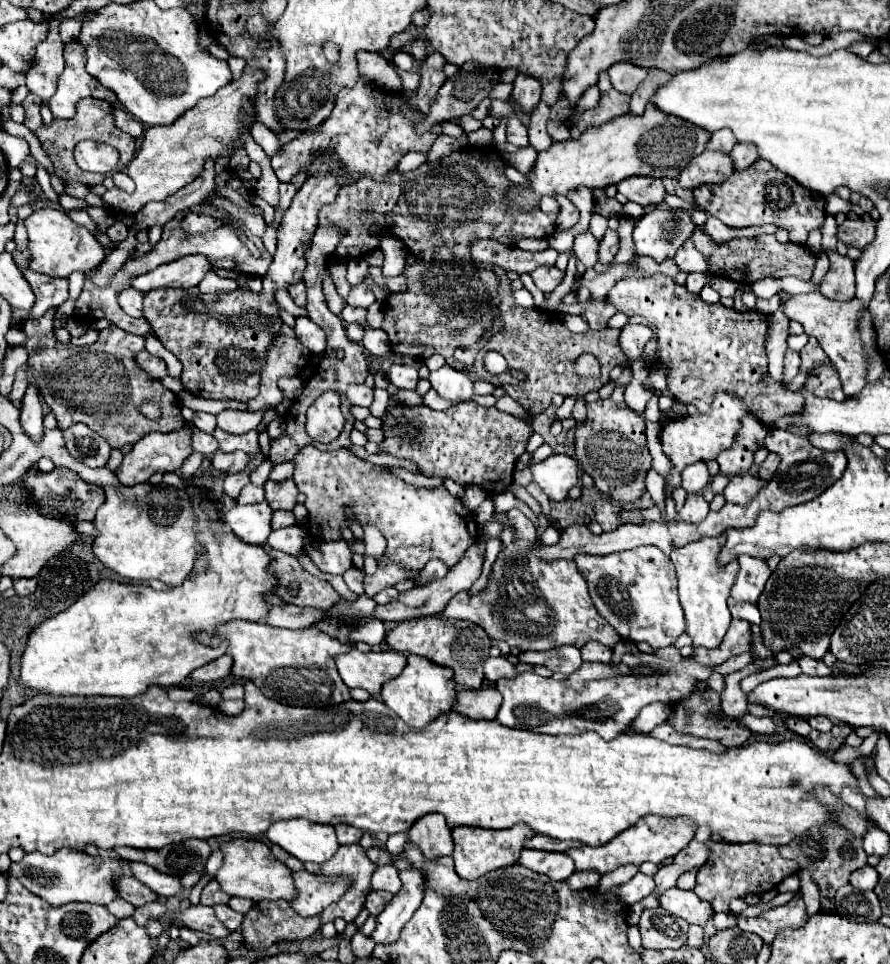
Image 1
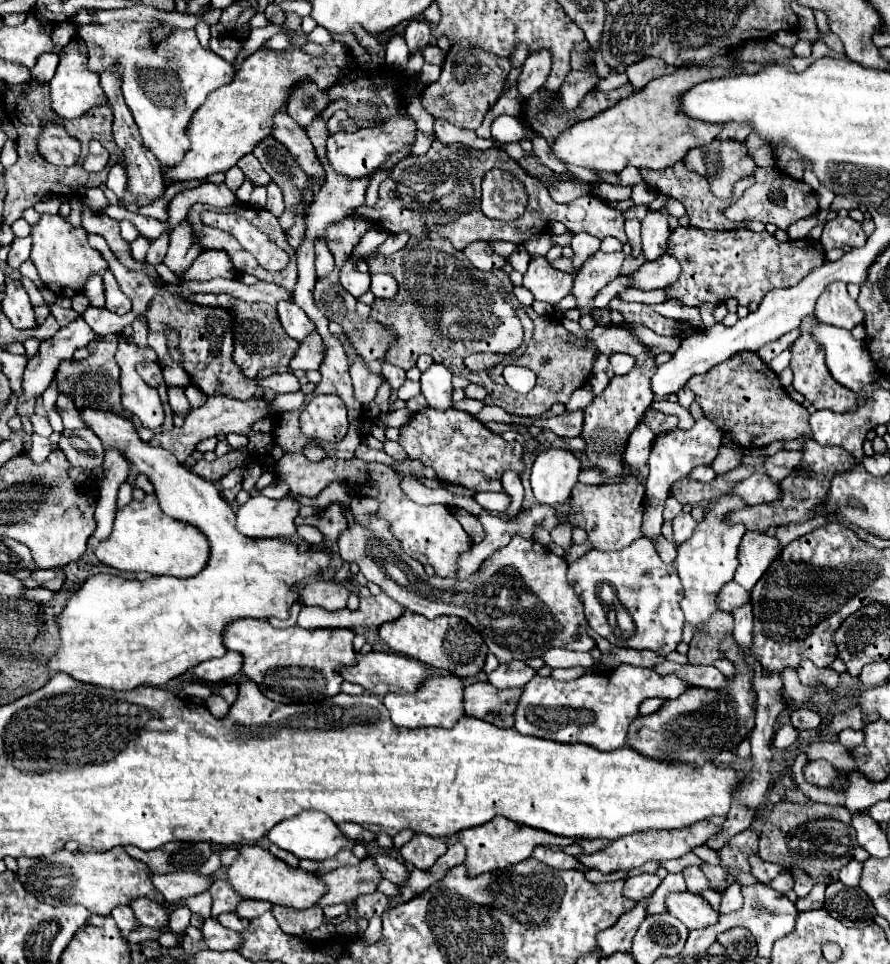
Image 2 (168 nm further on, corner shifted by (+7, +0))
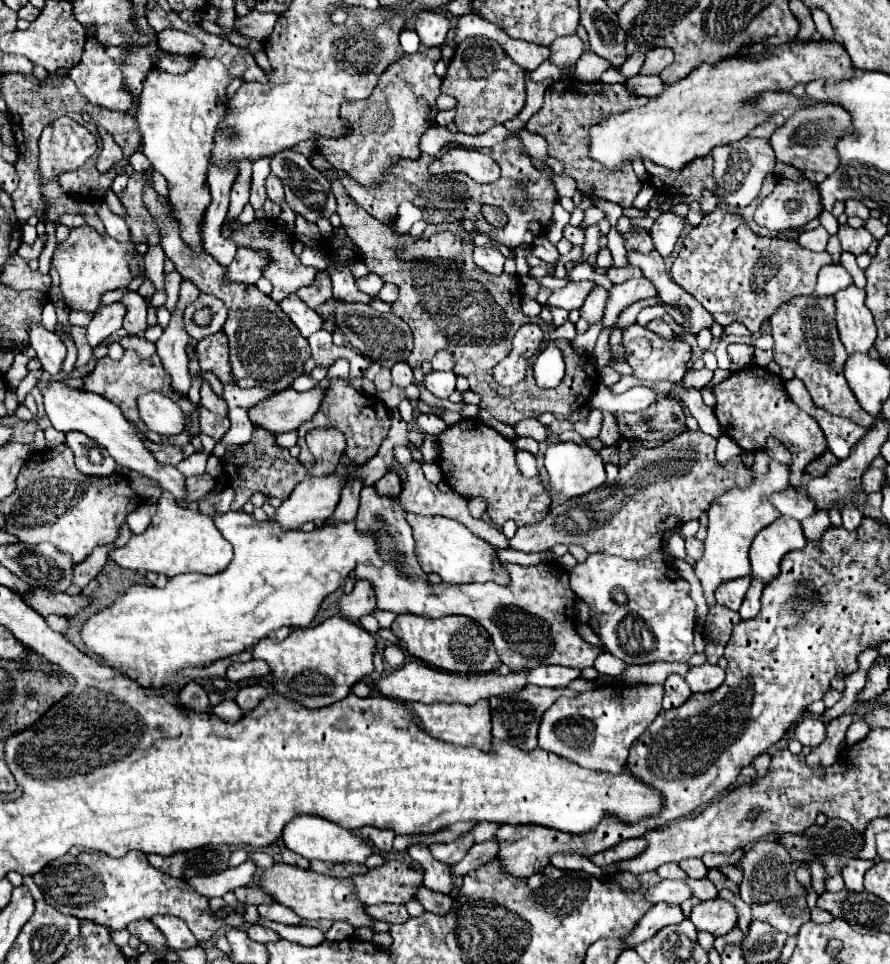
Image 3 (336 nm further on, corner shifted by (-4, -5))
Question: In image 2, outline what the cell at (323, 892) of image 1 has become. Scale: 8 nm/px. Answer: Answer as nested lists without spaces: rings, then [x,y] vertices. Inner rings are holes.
[[[364,858],[360,866],[346,866],[326,874],[318,874],[318,878],[326,884],[328,892],[318,900],[320,908],[340,904],[340,902],[354,902],[360,894],[374,892],[382,876],[370,858]]]

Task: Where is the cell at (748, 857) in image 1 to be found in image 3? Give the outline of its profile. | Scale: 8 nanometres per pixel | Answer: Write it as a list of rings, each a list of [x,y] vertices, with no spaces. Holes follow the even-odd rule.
[[[685,859],[685,861],[679,861],[679,867],[693,879],[703,879],[707,877],[707,867],[703,865],[701,859]]]

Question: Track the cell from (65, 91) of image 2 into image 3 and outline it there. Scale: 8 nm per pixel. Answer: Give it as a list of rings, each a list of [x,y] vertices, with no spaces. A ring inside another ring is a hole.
[[[87,37],[85,39],[85,51],[81,57],[81,63],[73,69],[69,69],[69,77],[75,81],[79,93],[93,105],[101,105],[107,109],[115,109],[115,111],[131,111],[135,105],[135,97],[125,89],[123,83],[123,71],[121,71],[121,61],[115,61],[111,57],[107,57],[105,47],[95,39],[95,37]]]

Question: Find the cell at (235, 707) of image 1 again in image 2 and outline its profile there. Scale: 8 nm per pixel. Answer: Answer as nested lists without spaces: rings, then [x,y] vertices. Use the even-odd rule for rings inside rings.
[[[212,694],[208,700],[206,700],[206,706],[208,706],[208,710],[216,716],[216,718],[224,718],[226,714],[228,714],[228,710],[230,710],[230,706],[224,702],[224,698],[222,696],[218,696],[218,694]]]

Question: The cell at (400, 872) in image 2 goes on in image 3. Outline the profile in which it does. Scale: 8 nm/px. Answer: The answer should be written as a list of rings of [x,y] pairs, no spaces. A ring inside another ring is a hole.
[[[419,887],[417,891],[417,899],[421,901],[421,905],[425,907],[425,911],[431,911],[435,915],[447,915],[451,905],[453,905],[453,897],[449,895],[437,895],[433,891],[429,891],[427,887]]]

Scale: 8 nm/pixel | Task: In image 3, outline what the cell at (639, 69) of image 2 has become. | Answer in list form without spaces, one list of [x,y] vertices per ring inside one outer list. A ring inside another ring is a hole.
[[[655,47],[647,51],[645,65],[641,67],[643,75],[659,75],[667,65],[673,63],[673,49],[669,47]]]

